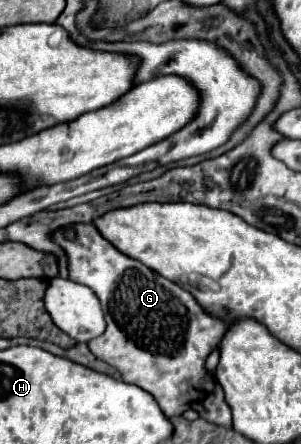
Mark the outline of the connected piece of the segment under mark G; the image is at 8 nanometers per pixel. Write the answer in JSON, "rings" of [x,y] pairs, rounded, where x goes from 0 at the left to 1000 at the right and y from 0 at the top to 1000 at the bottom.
{"rings":[[[266,502],[266,507],[252,507],[252,525],[259,525],[252,538],[226,543],[226,538],[213,538],[206,520],[193,516],[173,525],[173,543],[186,543],[226,574],[233,628],[299,646],[319,660],[319,669],[332,673],[332,691],[339,691],[346,718],[352,718],[352,745],[346,745],[346,755],[292,768],[292,786],[326,809],[385,827],[399,836],[412,863],[432,863],[432,867],[452,867],[452,872],[492,881],[518,899],[518,908],[532,912],[532,921],[551,939],[605,935],[605,912],[631,908],[651,917],[664,939],[678,939],[718,957],[771,962],[771,935],[764,935],[764,917],[744,908],[744,885],[714,856],[711,842],[684,840],[684,831],[678,831],[684,804],[731,777],[731,764],[751,745],[744,723],[684,705],[658,687],[658,678],[598,642],[571,637],[565,628],[545,628],[538,619],[512,615],[465,588],[399,570],[379,552],[365,552],[346,534],[332,534],[332,525],[312,507]]]}

